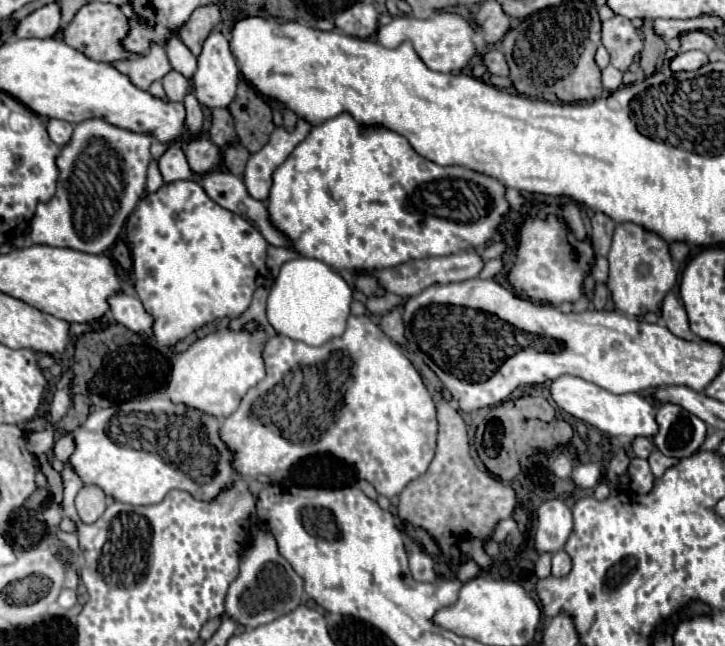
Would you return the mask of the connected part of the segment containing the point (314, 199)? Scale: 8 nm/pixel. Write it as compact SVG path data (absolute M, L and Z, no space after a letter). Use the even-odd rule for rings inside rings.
M348 113L312 127L296 151L272 173L268 219L288 235L298 255L324 261L332 271L386 269L408 259L440 257L466 249L482 249L508 215L504 185L464 167L440 167L420 157L405 137L376 127L360 127Z

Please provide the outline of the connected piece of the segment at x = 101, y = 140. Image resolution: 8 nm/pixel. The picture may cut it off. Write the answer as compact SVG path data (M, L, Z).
M98 117L76 123L72 139L60 149L60 155L56 157L56 165L60 169L58 189L50 201L38 203L34 219L30 223L30 241L52 247L70 247L84 253L104 253L118 239L128 215L134 211L144 193L146 169L152 159L152 141L152 133L134 133L128 129L120 129Z

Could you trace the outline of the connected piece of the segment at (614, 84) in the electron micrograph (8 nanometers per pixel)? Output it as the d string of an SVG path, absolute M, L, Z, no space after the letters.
M608 65L606 69L602 69L602 83L604 83L604 89L608 91L614 91L622 85L622 71Z

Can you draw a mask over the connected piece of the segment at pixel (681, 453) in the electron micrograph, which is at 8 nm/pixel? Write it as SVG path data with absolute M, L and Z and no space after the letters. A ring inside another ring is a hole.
M664 403L658 407L656 423L660 431L652 437L654 447L672 459L690 457L706 439L706 425L678 405Z

